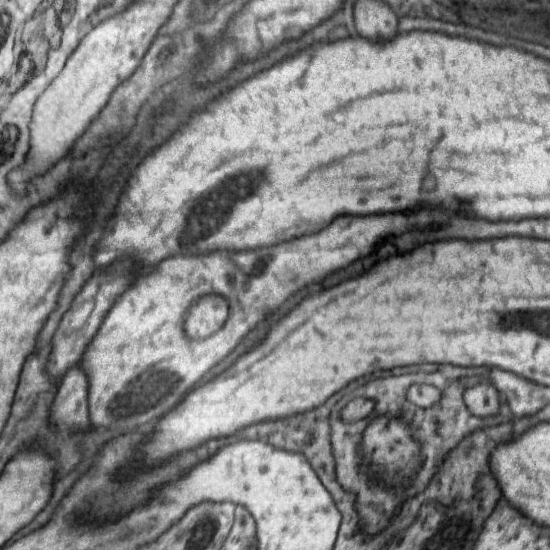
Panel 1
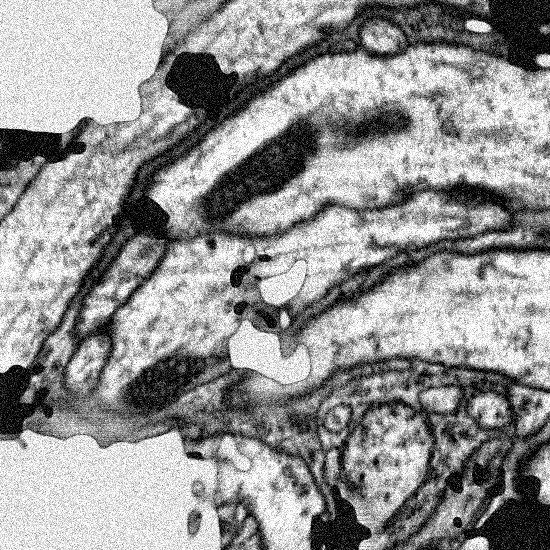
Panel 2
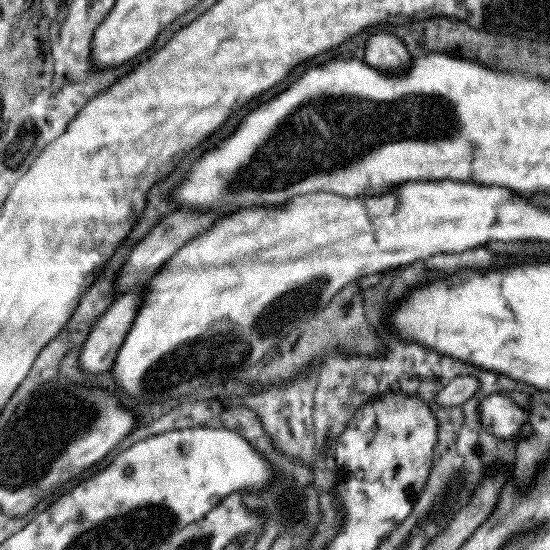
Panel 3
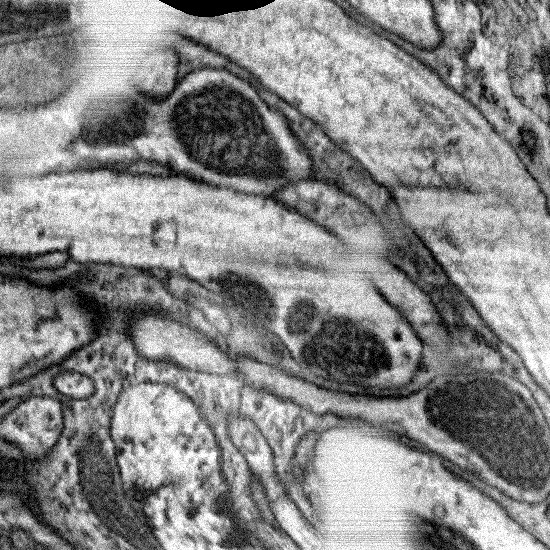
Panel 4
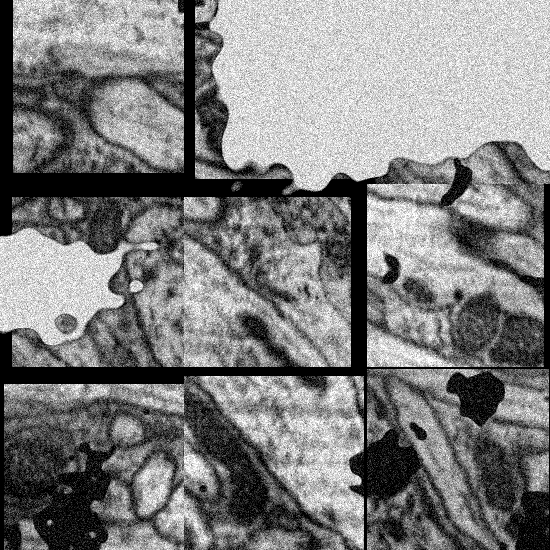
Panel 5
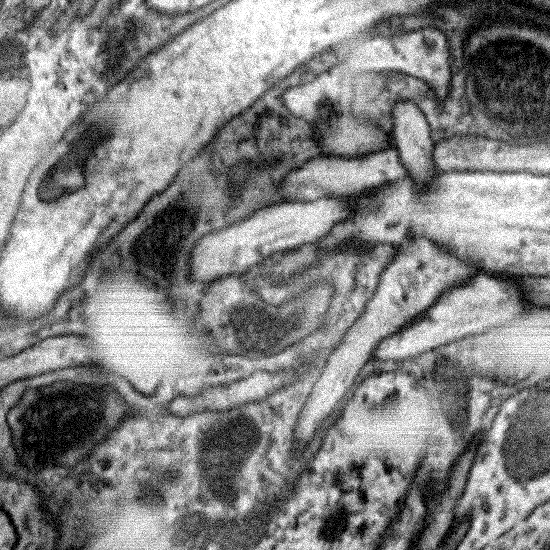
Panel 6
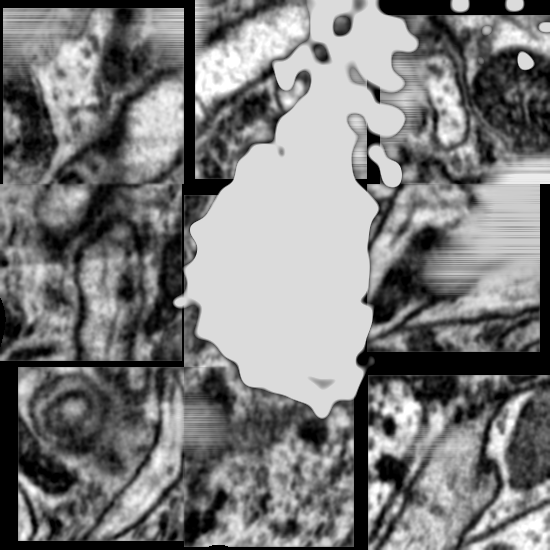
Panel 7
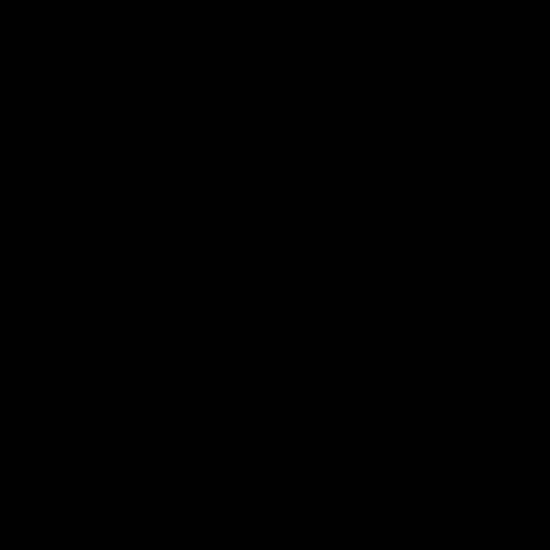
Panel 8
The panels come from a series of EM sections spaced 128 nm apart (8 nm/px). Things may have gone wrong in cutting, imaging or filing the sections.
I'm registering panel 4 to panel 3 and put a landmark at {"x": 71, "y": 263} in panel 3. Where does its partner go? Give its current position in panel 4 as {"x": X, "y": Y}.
{"x": 478, "y": 263}

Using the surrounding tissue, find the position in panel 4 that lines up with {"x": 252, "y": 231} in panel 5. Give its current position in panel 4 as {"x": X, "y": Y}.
{"x": 451, "y": 34}

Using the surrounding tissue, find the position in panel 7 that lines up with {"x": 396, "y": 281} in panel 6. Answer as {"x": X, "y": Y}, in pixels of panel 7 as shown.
{"x": 386, "y": 266}

